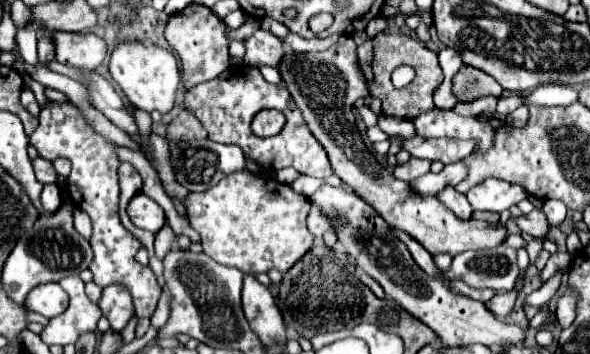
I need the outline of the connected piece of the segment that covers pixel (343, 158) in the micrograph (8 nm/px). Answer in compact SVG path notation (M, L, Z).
M341 35L339 41L333 47L329 47L327 51L321 51L321 53L293 53L293 51L287 51L287 55L283 57L283 61L279 65L279 71L283 75L285 87L289 89L291 97L297 103L297 107L301 109L301 113L303 113L309 129L311 129L311 133L325 147L335 175L339 175L341 181L347 183L353 191L357 191L369 205L373 205L375 211L391 227L409 233L411 237L415 237L433 255L439 253L439 251L445 251L449 255L455 255L455 253L461 253L461 251L467 251L467 249L491 249L491 247L501 245L505 241L505 237L507 237L507 227L505 225L501 225L501 223L491 225L491 223L483 223L483 221L475 221L475 219L463 221L463 219L455 217L453 211L449 211L437 197L419 197L419 195L413 195L411 189L409 189L409 183L395 179L367 151L367 147L363 145L363 141L359 137L359 131L355 127L355 117L353 117L353 103L357 99L363 99L363 97L369 95L365 77L363 77L363 73L361 73L361 69L357 65L357 53L355 53L355 49L357 49L357 45L353 43L351 35Z

